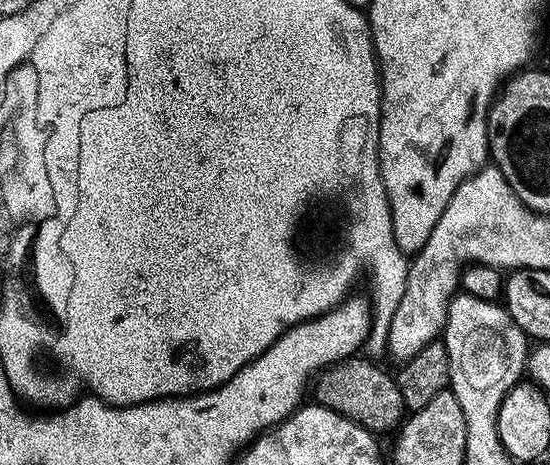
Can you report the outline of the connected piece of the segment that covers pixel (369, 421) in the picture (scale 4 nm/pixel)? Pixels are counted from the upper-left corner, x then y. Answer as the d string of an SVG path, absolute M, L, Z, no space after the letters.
M363 355L347 357L322 370L314 378L313 393L314 389L314 400L318 404L356 421L358 425L376 435L387 433L391 428L392 432L405 417L398 380L392 374L390 377L381 366L366 361Z

